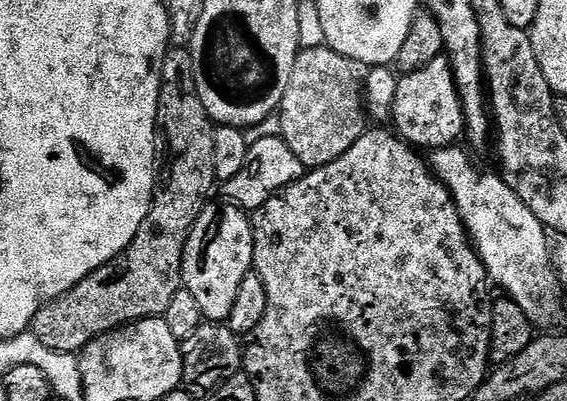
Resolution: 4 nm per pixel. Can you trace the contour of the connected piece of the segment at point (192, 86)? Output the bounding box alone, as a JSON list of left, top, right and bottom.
[31,46,218,353]

